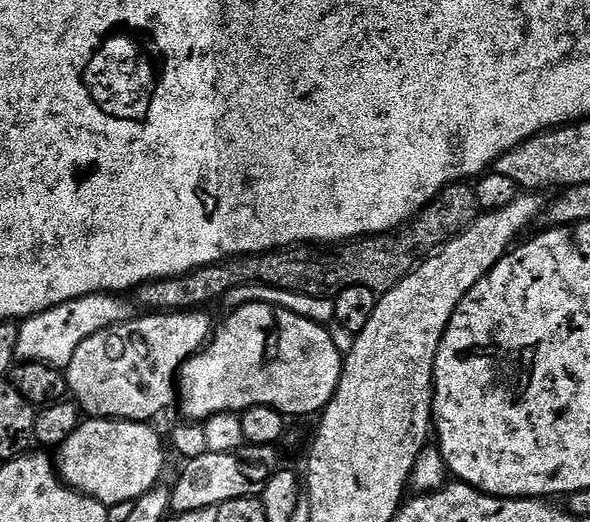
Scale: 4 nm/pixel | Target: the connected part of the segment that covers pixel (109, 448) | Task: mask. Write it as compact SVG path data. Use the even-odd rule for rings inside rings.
M86 418L60 444L61 471L64 480L74 490L87 495L106 505L113 503L129 503L142 499L152 487L162 482L161 474L165 471L165 443L159 432L149 423L136 423L130 419Z

